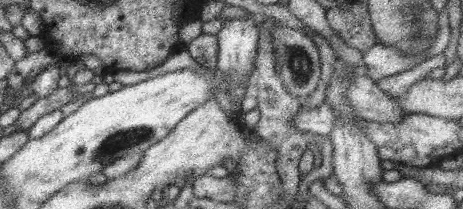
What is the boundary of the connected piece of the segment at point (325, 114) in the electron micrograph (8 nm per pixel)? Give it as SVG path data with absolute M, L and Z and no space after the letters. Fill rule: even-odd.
M324 101L313 108L305 107L302 104L298 112L292 117L291 124L302 134L312 133L327 137L334 121L338 121L335 118L335 112Z

